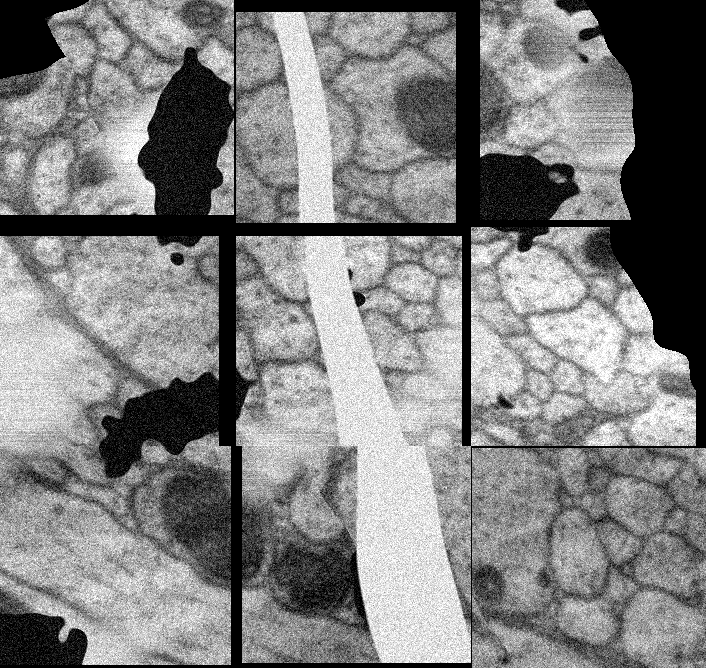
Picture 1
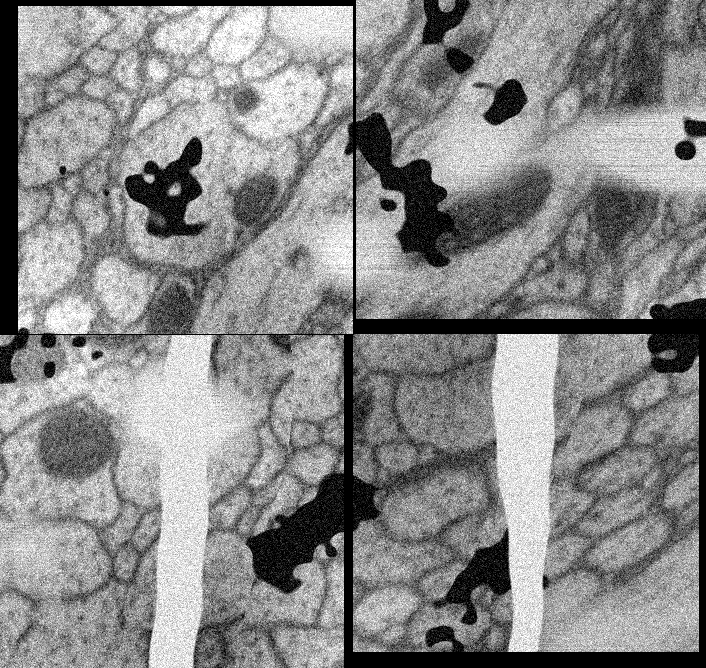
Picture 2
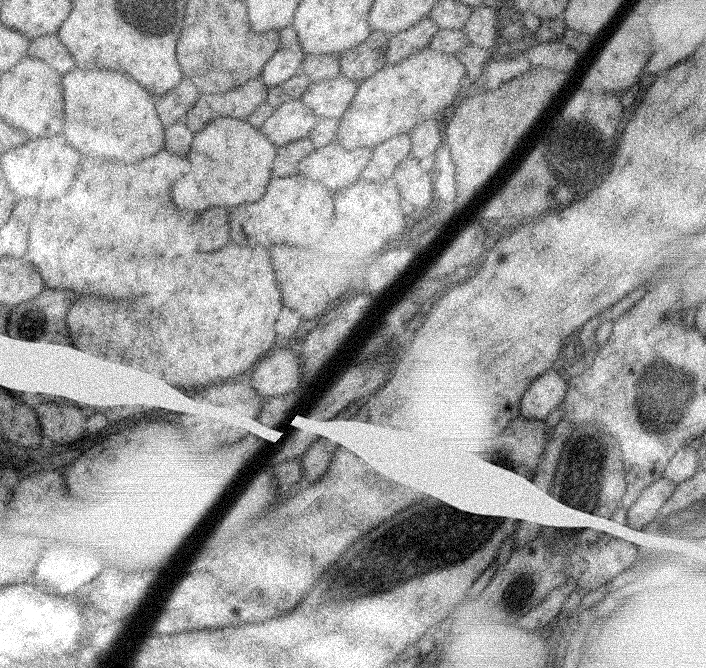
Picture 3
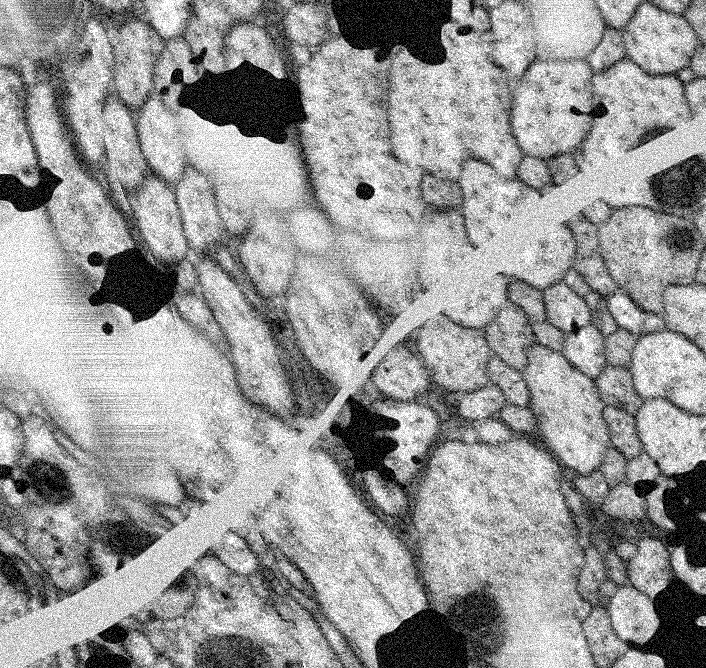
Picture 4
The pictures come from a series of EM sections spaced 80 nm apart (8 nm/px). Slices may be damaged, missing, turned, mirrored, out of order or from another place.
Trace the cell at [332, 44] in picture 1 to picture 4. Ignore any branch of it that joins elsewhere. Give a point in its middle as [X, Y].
[611, 49]

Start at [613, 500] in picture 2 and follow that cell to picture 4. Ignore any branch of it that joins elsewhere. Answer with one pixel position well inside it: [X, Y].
[198, 210]

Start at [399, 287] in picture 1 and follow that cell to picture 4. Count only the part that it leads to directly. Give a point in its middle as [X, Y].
[565, 310]

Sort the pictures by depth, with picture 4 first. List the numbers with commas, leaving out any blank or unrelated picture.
4, 3, 2, 1

